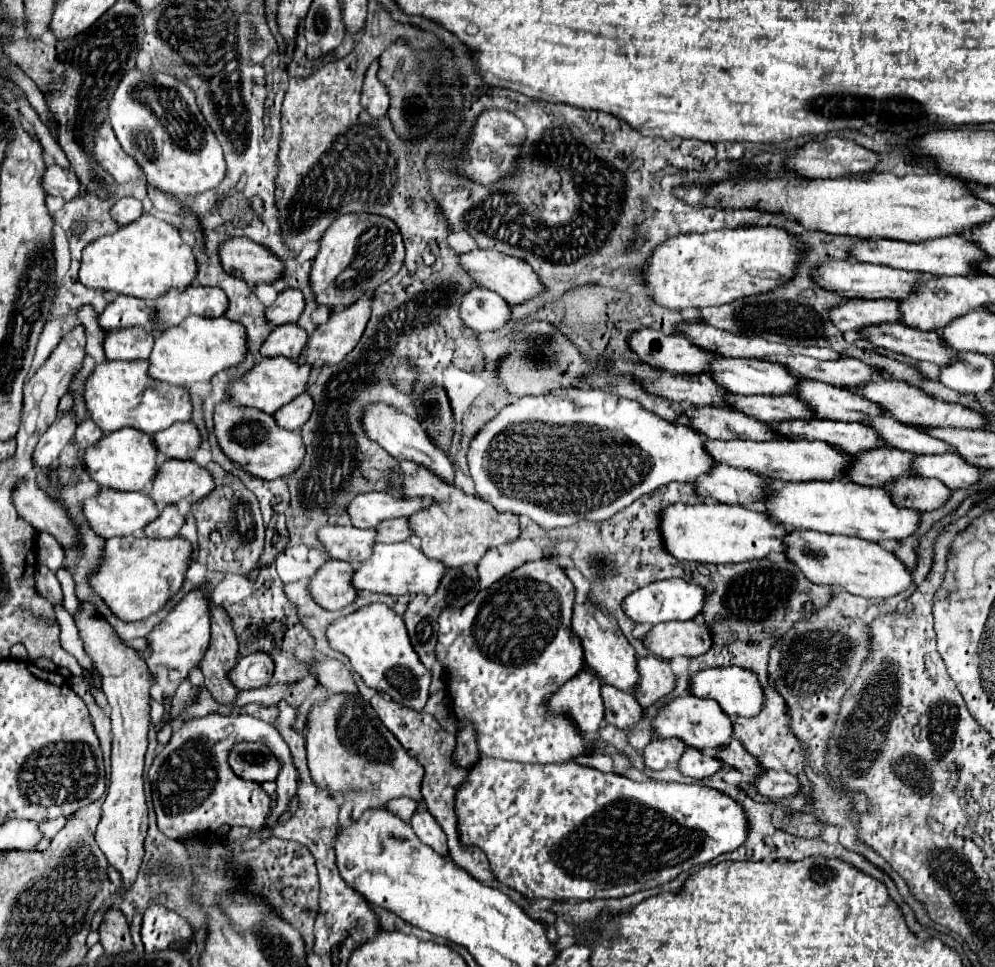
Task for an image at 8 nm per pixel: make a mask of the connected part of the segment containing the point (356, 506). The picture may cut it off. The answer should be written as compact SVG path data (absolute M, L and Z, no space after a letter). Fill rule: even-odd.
M390 492L360 494L348 506L348 516L356 528L376 528L390 518L412 516L432 506L430 498L394 498Z

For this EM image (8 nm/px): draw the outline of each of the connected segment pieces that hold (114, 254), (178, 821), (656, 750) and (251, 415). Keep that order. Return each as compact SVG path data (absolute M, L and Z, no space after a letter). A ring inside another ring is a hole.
M142 214L132 224L118 228L110 236L102 236L82 250L80 282L88 288L112 290L142 300L156 300L168 290L184 292L198 274L194 252L184 244L180 230L152 214Z
M214 712L202 718L184 720L184 724L172 734L170 742L162 748L162 752L158 752L150 766L148 778L152 784L152 800L158 816L158 828L164 836L178 840L192 832L214 832L222 824L246 826L254 834L262 832L266 816L270 812L272 796L262 790L262 784L236 776L226 760L234 744L248 740L268 746L282 764L282 772L276 780L276 808L267 819L268 826L272 827L278 816L288 810L290 800L296 794L298 782L290 749L278 734L278 730L272 724L252 718L248 714L222 716Z
M664 738L648 744L642 754L650 770L664 770L670 766L678 766L678 760L684 750L686 750L686 744L680 738Z
M232 402L218 404L214 410L214 428L224 454L238 462L250 474L264 480L290 476L298 466L302 466L306 458L306 446L302 442L300 432L280 428L274 416L258 408L246 408Z

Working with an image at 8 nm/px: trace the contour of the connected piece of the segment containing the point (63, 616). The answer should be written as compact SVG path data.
M56 602L56 604L54 604L54 614L56 614L56 620L58 620L60 630L62 630L62 634L60 634L62 648L64 648L66 652L70 652L70 654L78 660L78 664L80 664L82 668L86 668L86 670L92 672L94 684L98 686L98 672L90 666L90 658L88 658L88 654L86 654L84 648L82 648L82 640L78 638L78 630L76 630L76 626L74 626L72 614L64 608L62 602Z

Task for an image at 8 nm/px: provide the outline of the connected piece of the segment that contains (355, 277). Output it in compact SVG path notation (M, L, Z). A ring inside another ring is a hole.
M342 214L332 222L332 226L324 232L320 240L320 250L314 258L312 272L310 272L310 284L316 294L316 300L326 306L350 306L354 304L362 294L376 290L380 284L384 284L390 276L394 276L402 262L404 262L404 242L398 226L394 220L386 216L376 216L376 214Z

